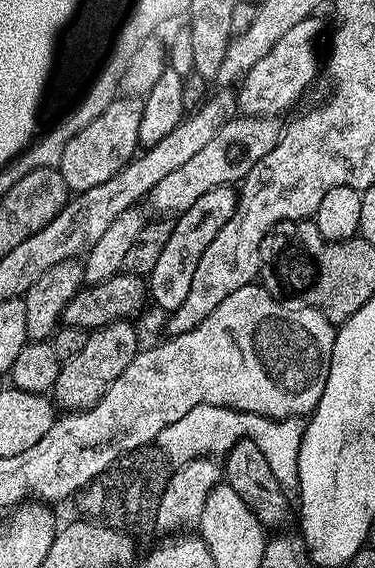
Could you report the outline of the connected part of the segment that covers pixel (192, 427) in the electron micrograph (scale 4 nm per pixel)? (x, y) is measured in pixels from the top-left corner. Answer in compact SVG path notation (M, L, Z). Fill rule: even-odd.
M195 406L179 418L179 422L171 422L163 430L159 430L155 441L156 447L163 450L170 465L180 466L202 458L221 458L240 440L250 440L263 450L263 458L267 458L271 466L271 474L286 490L297 486L297 455L301 439L305 433L306 417L288 416L282 420L273 420L270 416L260 416L255 412L240 412L234 408L223 406Z

